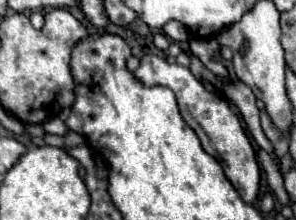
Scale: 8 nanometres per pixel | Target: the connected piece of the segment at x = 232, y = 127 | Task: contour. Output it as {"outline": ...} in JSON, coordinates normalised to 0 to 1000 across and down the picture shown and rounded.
{"outline":[[[493,245],[473,264],[473,300],[453,327],[453,345],[486,391],[561,391],[595,427],[608,518],[676,627],[682,673],[750,745],[764,809],[784,827],[811,900],[831,927],[858,927],[878,873],[878,745],[865,718],[865,682],[845,645],[845,618],[831,609],[804,518],[784,509],[770,455],[736,418],[703,418],[689,382],[655,355],[642,309],[608,291],[568,291],[554,264],[520,245]]]}

